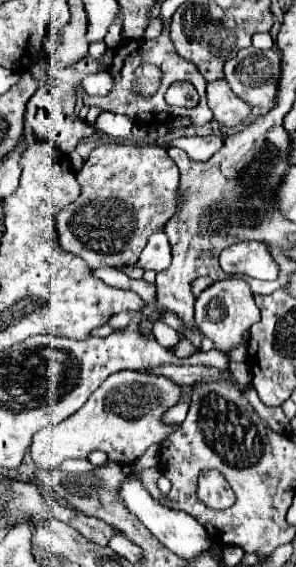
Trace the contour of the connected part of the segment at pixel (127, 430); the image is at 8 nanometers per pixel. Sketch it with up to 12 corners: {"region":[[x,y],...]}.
{"region":[[117,372],[33,436],[41,468],[103,450],[129,464],[177,426],[169,378]]}

